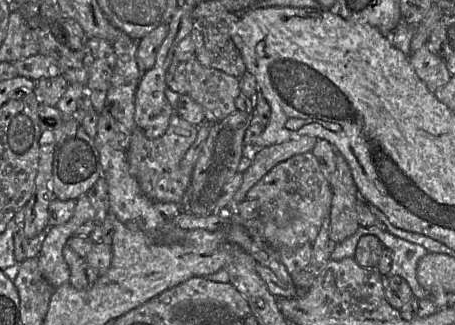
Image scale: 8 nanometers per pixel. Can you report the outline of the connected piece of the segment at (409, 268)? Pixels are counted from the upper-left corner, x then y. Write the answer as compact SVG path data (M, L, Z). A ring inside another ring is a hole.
M375 226L364 228L368 230L368 235L375 235L385 248L392 250L392 268L385 276L401 276L407 281L418 300L431 298L431 295L420 286L417 280L418 261L428 253L427 249Z

